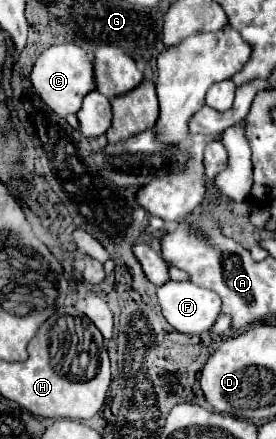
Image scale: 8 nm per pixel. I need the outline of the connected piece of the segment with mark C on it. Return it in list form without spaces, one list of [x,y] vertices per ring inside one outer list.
[[[64,43],[64,45],[54,45],[48,47],[36,61],[32,69],[32,85],[42,97],[42,101],[54,111],[60,113],[60,117],[72,115],[80,111],[80,105],[84,97],[96,89],[94,73],[92,73],[92,57],[84,49],[76,47],[74,43]]]

